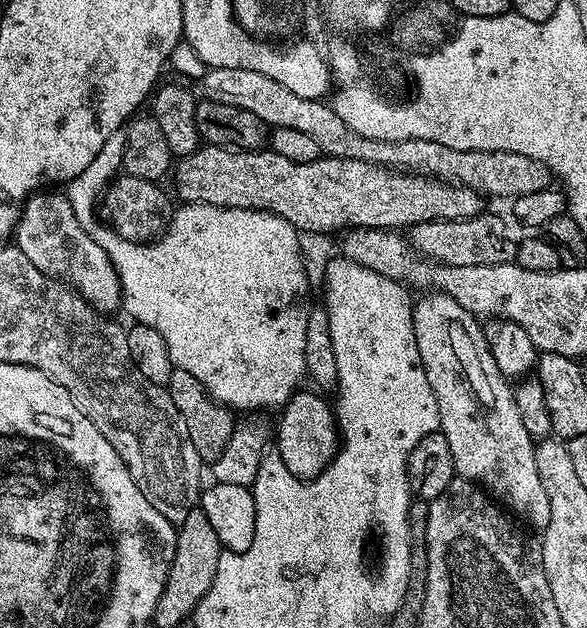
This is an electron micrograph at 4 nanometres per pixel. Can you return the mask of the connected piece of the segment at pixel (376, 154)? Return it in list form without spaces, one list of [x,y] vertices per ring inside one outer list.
[[[211,68],[206,72],[207,76],[202,80],[201,95],[207,100],[215,100],[221,104],[248,110],[256,114],[256,118],[263,120],[271,129],[287,128],[288,130],[301,130],[316,141],[323,154],[336,158],[348,158],[360,162],[372,162],[385,168],[395,168],[398,172],[412,172],[416,176],[433,176],[436,180],[442,180],[446,184],[461,184],[463,188],[471,188],[472,191],[483,197],[508,196],[515,198],[551,187],[552,177],[549,170],[540,161],[524,154],[512,154],[511,152],[489,152],[488,150],[452,150],[452,146],[440,146],[440,142],[428,142],[424,138],[412,138],[411,140],[373,140],[356,134],[356,130],[349,128],[339,116],[334,113],[329,103],[319,100],[297,97],[282,86],[274,82],[267,75],[258,74],[248,69],[218,69]]]

